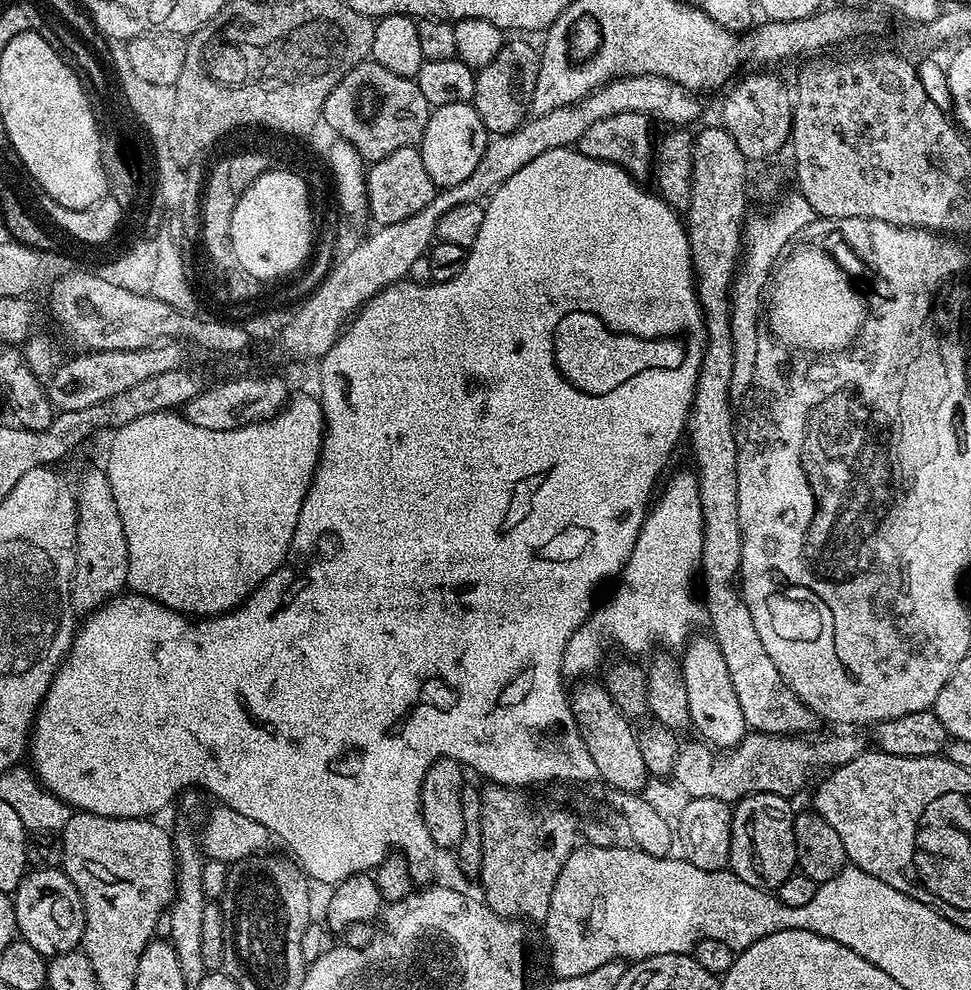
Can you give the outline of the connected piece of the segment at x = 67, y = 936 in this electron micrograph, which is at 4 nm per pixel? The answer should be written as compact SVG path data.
M37 868L20 879L12 896L17 933L45 958L57 952L71 952L81 947L84 939L84 903L74 882L60 868Z

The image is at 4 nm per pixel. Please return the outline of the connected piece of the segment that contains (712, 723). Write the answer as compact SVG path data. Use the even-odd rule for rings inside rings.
M711 635L687 637L683 645L684 657L678 663L682 670L682 682L686 686L686 706L690 706L691 727L701 741L717 750L727 750L739 744L746 734L746 725L742 718L742 705L738 703L738 693L734 691L734 682L730 682L730 670L726 670L726 658Z

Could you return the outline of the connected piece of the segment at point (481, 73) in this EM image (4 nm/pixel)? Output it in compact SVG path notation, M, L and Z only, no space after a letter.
M509 39L502 50L498 50L494 62L476 72L470 103L476 109L478 118L482 118L489 134L504 136L524 123L532 106L534 86L538 83L539 65L540 54L535 43L532 45L524 40Z

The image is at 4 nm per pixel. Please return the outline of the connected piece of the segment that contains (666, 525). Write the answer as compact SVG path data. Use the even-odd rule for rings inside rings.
M691 471L678 473L658 500L659 496L645 515L634 550L618 577L616 593L605 608L597 607L570 638L564 651L565 677L584 678L587 672L601 667L605 656L600 636L617 640L628 654L644 652L652 643L685 643L690 632L688 624L696 620L698 600L692 597L692 579L697 579L700 572L704 537L702 502L695 475Z

